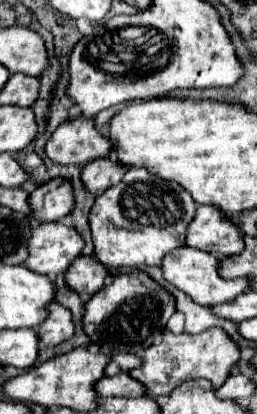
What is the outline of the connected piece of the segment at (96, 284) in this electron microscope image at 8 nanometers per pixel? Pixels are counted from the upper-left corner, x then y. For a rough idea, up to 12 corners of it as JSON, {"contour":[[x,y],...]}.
{"contour":[[79,256],[67,284],[79,294],[105,286],[109,270],[95,256]]}

